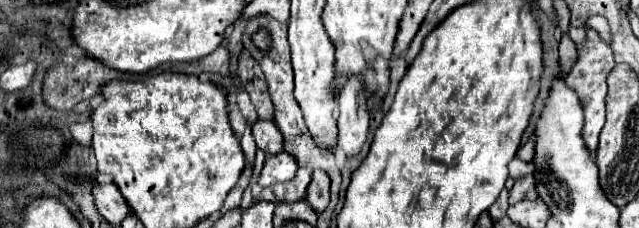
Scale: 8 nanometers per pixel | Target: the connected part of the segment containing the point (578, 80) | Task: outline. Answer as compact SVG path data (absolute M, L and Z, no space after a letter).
M587 40L585 44L577 44L577 60L567 74L567 84L577 92L579 100L583 102L583 112L585 112L583 140L591 152L597 150L599 132L605 124L605 94L607 94L605 80L613 68L615 68L615 60L613 60L611 46L607 46L605 42L591 42L591 40Z

